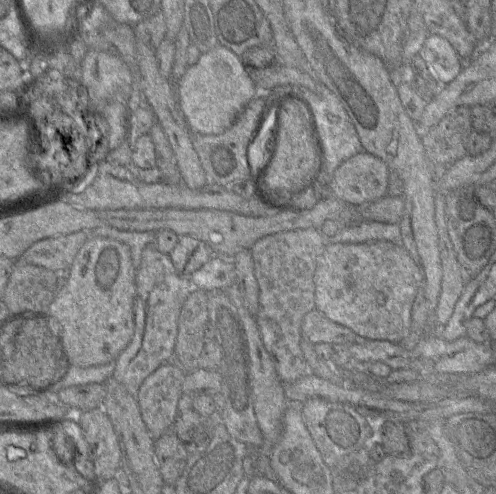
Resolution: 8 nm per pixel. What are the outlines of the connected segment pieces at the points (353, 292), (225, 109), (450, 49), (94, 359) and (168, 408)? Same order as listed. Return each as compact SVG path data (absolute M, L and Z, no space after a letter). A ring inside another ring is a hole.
M373 241L326 244L314 273L315 309L331 321L351 329L358 337L399 343L411 326L414 300L422 289L422 272L401 243Z
M221 44L207 53L201 53L198 61L194 65L188 66L181 79L176 83L177 102L190 130L190 139L191 132L204 135L223 133L232 125L245 105L258 94L241 58Z
M430 34L419 54L439 84L453 81L464 66L452 44L440 35Z
M100 236L89 237L69 268L69 279L44 313L48 321L48 327L62 343L67 355L66 370L70 365L89 367L104 365L116 360L119 354L129 345L135 332L136 269L132 263L129 247L117 240Z
M164 363L138 389L136 398L141 415L154 441L174 424L185 376L186 372L181 367Z

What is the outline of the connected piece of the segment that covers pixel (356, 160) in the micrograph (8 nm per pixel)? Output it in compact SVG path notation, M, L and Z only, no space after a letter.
M363 151L344 161L329 184L335 198L350 205L365 205L387 195L389 173L383 160Z

